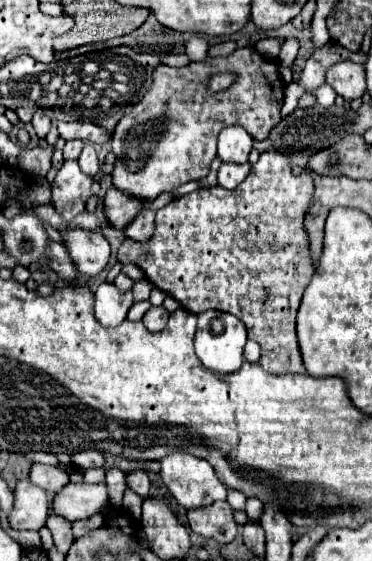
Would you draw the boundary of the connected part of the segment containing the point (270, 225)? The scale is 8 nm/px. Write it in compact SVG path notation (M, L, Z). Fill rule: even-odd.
M268 148L266 152L260 154L260 160L252 166L250 174L246 176L244 182L240 182L234 190L226 190L222 186L214 186L214 188L198 188L194 190L192 194L186 194L186 196L180 196L180 198L174 198L168 206L164 206L162 210L156 212L156 232L154 236L146 242L146 244L140 244L140 242L134 242L134 240L124 240L120 250L118 250L118 260L122 264L128 264L128 262L134 262L136 266L140 266L148 278L150 284L154 284L156 288L160 288L162 292L166 292L168 296L176 298L180 302L180 306L192 314L200 314L200 312L206 312L206 310L224 310L228 314L234 314L238 316L246 330L248 330L248 338L258 342L262 346L262 358L260 358L260 366L266 370L266 372L274 372L274 374L280 374L280 372L306 372L304 370L304 364L302 364L302 356L300 356L300 348L298 348L298 338L296 338L296 312L298 312L298 306L300 306L300 300L302 300L302 292L304 288L310 284L310 278L314 274L314 266L312 266L312 260L310 260L310 254L308 254L308 234L304 230L304 212L308 210L310 202L312 202L312 194L314 194L314 184L312 184L312 178L308 174L300 174L296 176L292 172L292 162L288 156L284 156L282 152L276 152L276 148Z

